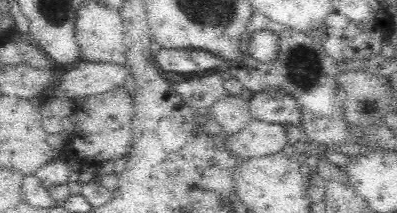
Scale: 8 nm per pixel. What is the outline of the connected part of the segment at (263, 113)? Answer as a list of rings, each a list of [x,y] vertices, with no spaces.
[[[261,91],[246,95],[250,102],[253,120],[265,123],[296,125],[302,127],[296,99],[286,91]]]

